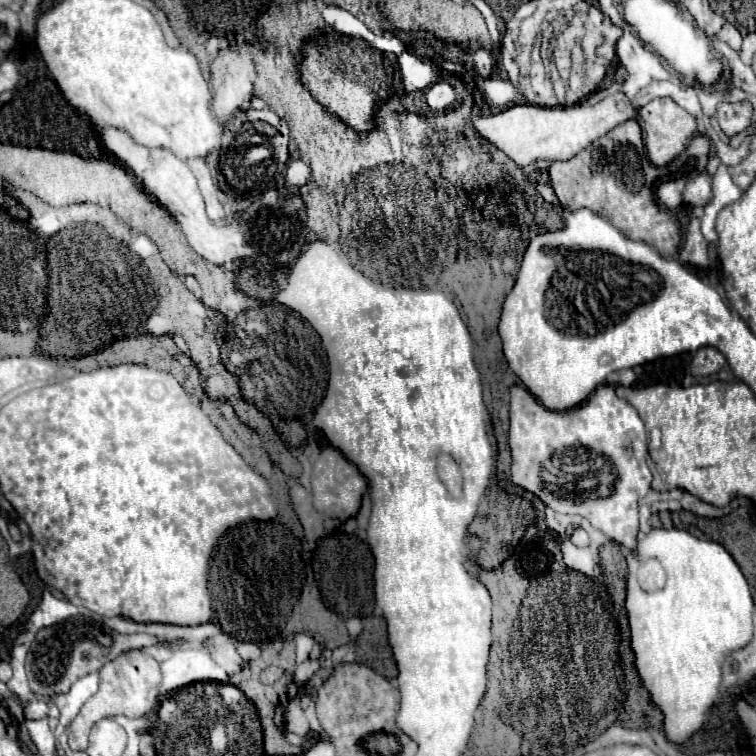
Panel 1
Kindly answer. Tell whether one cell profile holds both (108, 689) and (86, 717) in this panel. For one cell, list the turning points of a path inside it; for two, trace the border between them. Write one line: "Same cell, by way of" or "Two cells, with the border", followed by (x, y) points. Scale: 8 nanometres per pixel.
Same cell, by way of (99, 704)

